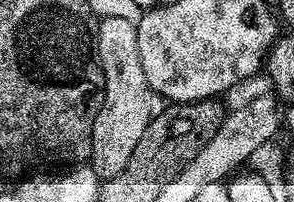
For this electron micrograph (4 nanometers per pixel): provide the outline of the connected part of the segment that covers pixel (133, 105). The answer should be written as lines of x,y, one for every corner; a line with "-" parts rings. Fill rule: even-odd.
103,16
98,19
95,28
95,54
105,76
103,89
103,107
97,112
91,129
93,148
89,166
100,180
117,176
129,164
137,140
145,136
153,117
151,101
153,95
149,80
145,80
145,71
141,68
141,52
137,52
137,25
127,16

